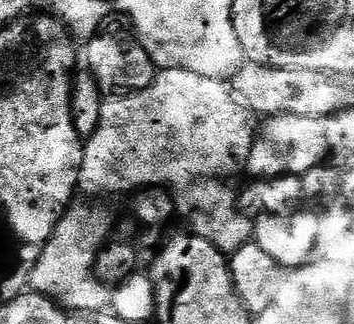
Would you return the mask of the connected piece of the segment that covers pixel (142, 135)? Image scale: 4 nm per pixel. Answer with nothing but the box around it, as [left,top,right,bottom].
[78,69,261,251]

